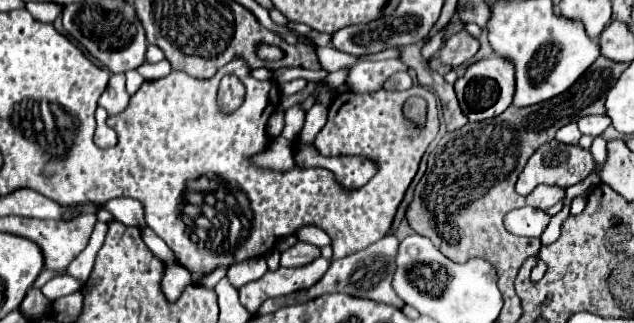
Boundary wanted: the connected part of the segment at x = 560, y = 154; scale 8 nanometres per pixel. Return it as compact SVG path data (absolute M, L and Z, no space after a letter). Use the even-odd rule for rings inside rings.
M557 139L541 145L531 159L527 161L525 169L521 171L519 179L517 179L517 193L519 195L529 195L537 185L557 185L557 187L571 187L579 181L583 181L587 175L591 175L591 171L597 171L597 163L591 155L591 151L581 149L579 145L563 145Z

